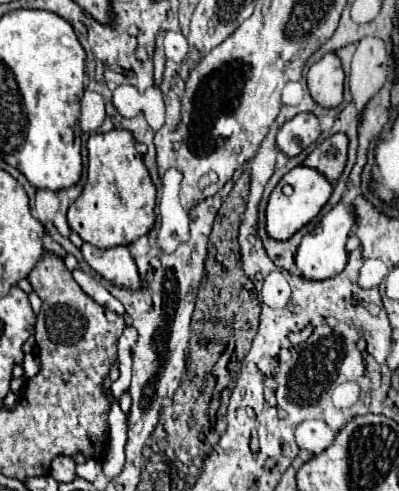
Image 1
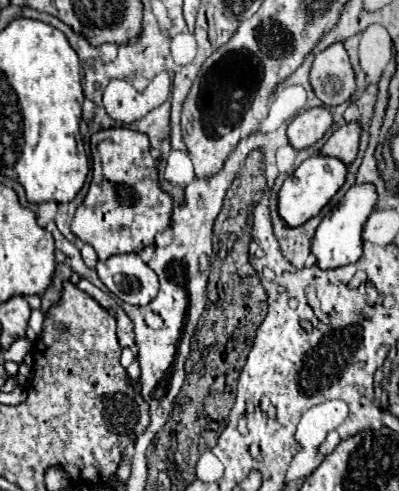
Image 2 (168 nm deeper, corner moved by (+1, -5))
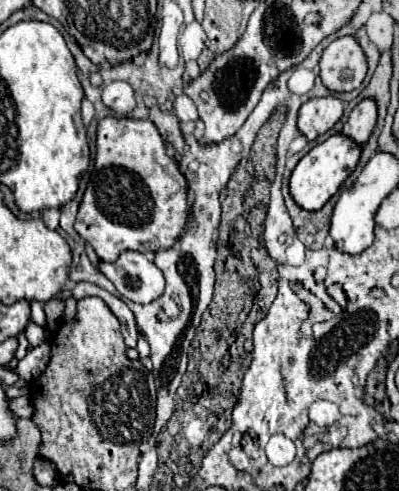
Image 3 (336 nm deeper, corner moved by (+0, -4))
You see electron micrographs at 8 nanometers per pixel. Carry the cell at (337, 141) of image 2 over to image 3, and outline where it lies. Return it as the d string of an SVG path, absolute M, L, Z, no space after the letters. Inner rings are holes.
M365 98L351 110L341 132L353 138L357 144L363 144L371 136L375 124L377 124L377 102L373 98Z

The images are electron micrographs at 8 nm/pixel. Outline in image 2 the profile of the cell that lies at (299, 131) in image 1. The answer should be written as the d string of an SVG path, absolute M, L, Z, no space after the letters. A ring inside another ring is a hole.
M314 107L314 109L302 111L288 125L288 133L286 133L288 143L296 151L306 149L306 147L314 145L318 139L322 139L330 127L332 127L332 115L326 109Z

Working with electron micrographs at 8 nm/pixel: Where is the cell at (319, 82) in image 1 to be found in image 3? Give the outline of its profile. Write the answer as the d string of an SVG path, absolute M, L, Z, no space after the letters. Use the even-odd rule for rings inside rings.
M355 36L333 40L321 56L321 80L331 92L347 92L361 86L367 74L367 58Z

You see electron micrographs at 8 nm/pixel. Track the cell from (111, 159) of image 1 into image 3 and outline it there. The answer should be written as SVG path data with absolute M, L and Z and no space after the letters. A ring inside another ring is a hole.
M107 116L97 126L97 154L93 164L93 174L83 194L79 214L75 220L77 234L89 242L103 262L115 262L121 252L157 252L161 248L171 248L185 230L187 212L187 180L179 170L173 156L167 154L165 140L161 138L157 126L149 120L135 118L115 118Z

